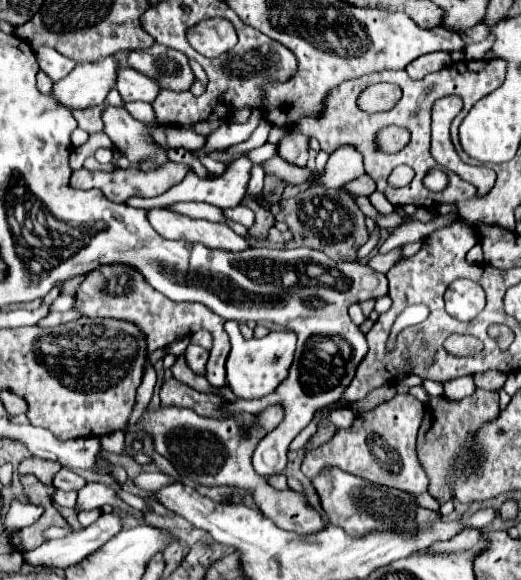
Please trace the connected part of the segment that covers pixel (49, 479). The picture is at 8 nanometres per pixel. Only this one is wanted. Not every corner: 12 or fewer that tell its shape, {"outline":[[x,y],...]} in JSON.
{"outline":[[43,458],[21,462],[19,472],[35,474],[51,486],[61,464]]}

